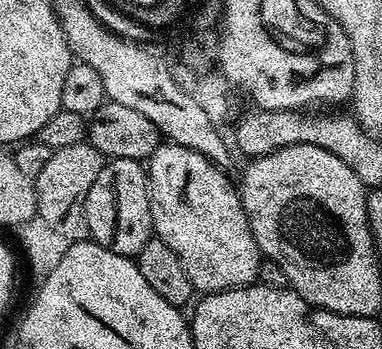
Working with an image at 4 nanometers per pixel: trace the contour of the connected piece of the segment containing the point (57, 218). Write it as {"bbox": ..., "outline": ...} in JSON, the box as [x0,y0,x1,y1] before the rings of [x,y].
{"bbox":[34,141,105,241],"outline":[[[87,141],[55,148],[49,163],[43,167],[42,173],[38,173],[34,181],[39,222],[70,241],[87,240],[89,234],[86,197],[90,197],[90,189],[94,186],[94,181],[98,181],[98,173],[102,173],[105,162],[105,155]]]}

